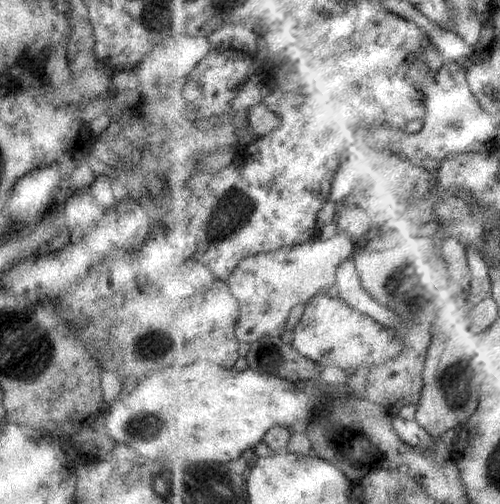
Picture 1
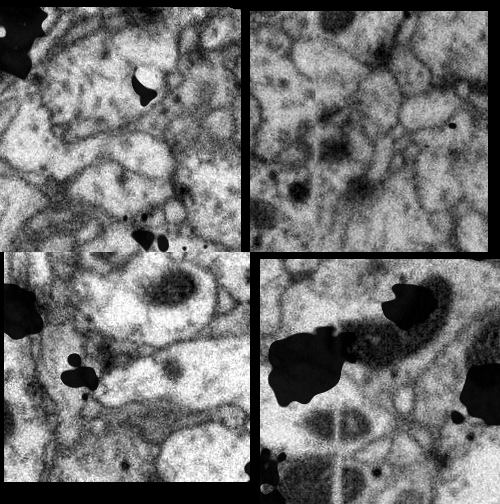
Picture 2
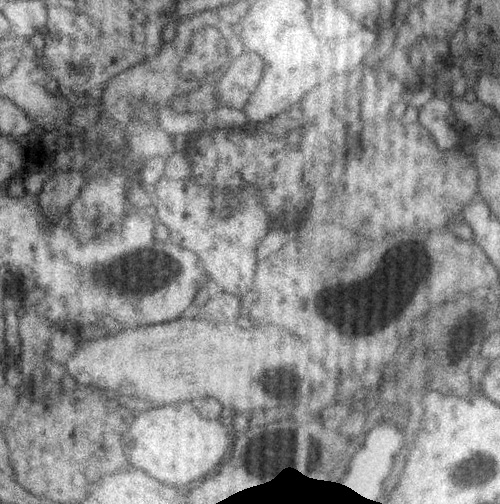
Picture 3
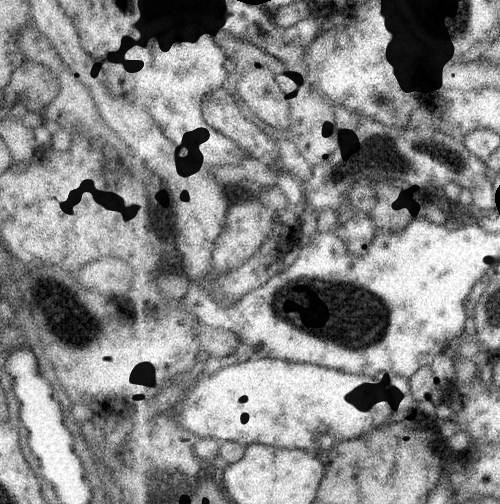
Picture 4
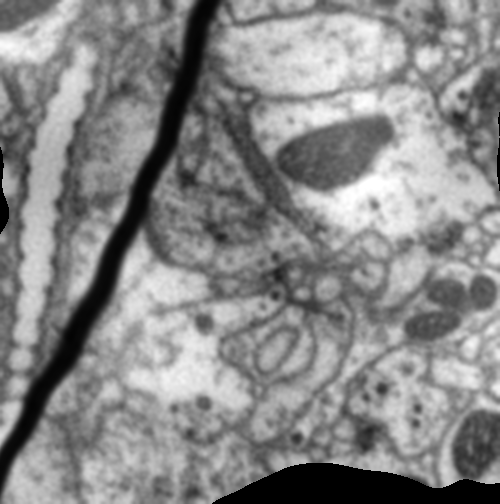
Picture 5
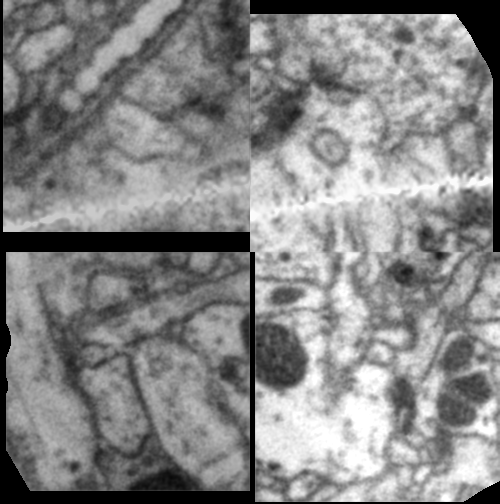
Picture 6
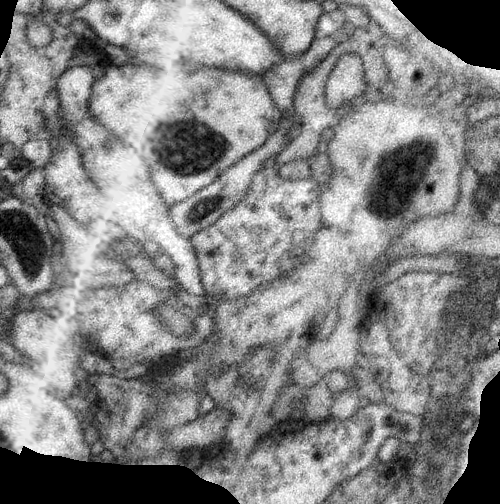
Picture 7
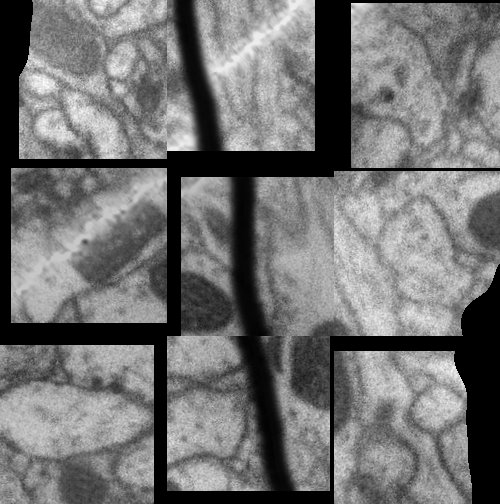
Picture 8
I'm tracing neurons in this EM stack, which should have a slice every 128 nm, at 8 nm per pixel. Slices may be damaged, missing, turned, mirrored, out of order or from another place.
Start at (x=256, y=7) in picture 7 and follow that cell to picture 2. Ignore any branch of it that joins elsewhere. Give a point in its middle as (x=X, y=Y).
(x=206, y=462)

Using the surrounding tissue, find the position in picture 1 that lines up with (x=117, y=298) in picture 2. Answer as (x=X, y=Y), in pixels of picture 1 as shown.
(x=392, y=328)

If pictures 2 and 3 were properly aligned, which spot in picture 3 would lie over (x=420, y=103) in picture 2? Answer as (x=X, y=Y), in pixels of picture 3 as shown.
(x=428, y=69)

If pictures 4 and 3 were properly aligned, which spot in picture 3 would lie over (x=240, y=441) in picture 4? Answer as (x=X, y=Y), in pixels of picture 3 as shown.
(x=204, y=403)

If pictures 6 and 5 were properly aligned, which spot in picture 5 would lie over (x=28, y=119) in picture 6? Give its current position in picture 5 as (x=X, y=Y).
(x=43, y=114)

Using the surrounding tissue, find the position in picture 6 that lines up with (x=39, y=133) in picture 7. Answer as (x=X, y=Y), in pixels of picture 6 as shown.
(x=375, y=460)

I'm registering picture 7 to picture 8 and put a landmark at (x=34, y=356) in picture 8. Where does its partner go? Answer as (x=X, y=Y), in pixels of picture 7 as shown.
(x=93, y=68)

